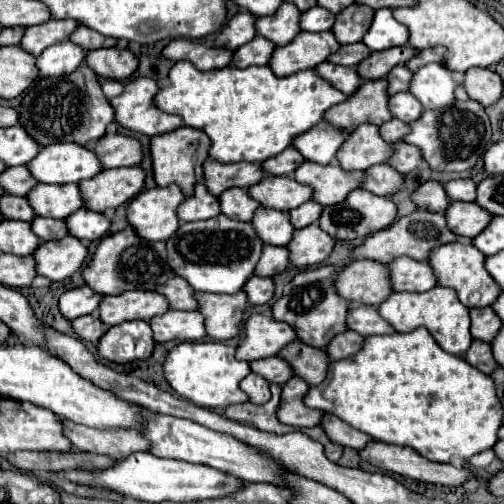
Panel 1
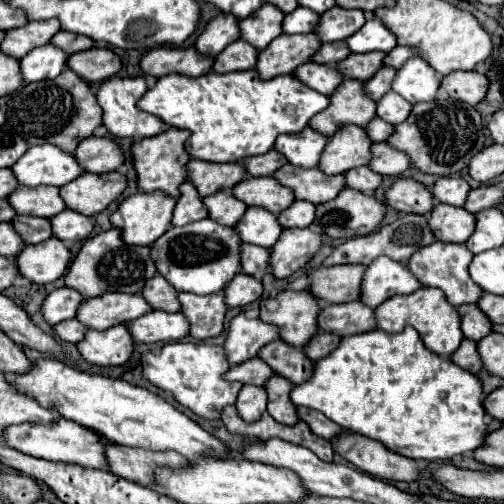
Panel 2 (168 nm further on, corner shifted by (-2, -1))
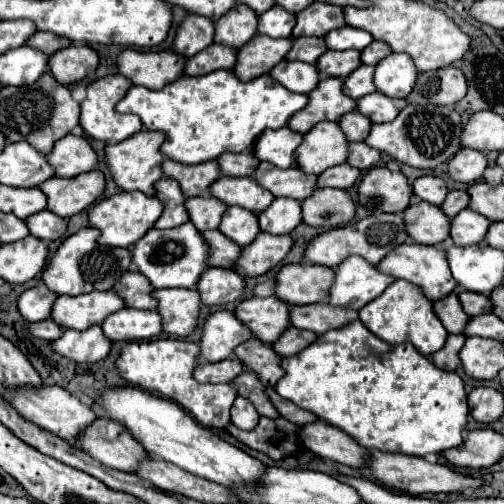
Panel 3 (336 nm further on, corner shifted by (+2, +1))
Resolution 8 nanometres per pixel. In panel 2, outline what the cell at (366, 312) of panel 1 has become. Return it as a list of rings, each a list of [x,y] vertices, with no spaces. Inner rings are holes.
[[[362,302],[324,306],[318,316],[318,326],[324,332],[332,332],[338,336],[352,336],[378,328],[374,310],[370,306],[364,306]]]

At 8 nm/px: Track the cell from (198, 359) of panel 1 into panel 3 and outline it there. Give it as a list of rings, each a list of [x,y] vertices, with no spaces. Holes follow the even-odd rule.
[[[158,338],[148,342],[126,342],[116,360],[118,374],[136,388],[146,392],[158,392],[160,396],[176,402],[196,422],[206,428],[226,428],[230,422],[230,408],[236,398],[232,384],[200,384],[192,380],[192,372],[198,366],[198,344],[180,338]]]

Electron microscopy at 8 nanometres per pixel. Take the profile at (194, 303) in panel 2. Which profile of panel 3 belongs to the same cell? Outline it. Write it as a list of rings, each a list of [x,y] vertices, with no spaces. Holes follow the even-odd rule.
[[[164,288],[154,290],[152,298],[158,300],[158,314],[162,316],[162,330],[174,336],[190,336],[198,322],[200,296],[190,288]]]

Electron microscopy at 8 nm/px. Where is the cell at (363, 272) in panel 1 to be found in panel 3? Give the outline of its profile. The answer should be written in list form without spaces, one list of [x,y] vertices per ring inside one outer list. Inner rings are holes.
[[[284,264],[274,280],[276,298],[286,304],[314,304],[328,300],[334,270],[314,264]]]

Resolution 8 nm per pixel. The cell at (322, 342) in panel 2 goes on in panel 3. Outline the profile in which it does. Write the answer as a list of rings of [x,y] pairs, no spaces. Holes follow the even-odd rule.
[[[290,326],[290,328],[286,328],[280,334],[278,342],[274,342],[272,348],[280,356],[294,356],[300,350],[304,350],[308,344],[312,344],[314,340],[316,340],[316,334],[314,332],[308,332],[308,330],[300,330],[300,328]]]

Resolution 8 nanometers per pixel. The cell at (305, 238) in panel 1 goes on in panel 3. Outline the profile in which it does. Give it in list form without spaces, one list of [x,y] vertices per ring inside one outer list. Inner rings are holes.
[[[260,232],[252,244],[244,246],[244,252],[240,260],[236,260],[234,270],[246,276],[266,274],[270,268],[278,266],[284,260],[290,248],[292,248],[292,238],[288,234],[272,236],[272,234]]]

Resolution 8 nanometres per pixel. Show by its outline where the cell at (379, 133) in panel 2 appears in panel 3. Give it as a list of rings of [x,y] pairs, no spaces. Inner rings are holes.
[[[346,112],[344,116],[340,116],[338,126],[342,128],[348,142],[362,142],[370,132],[372,122],[360,112]]]

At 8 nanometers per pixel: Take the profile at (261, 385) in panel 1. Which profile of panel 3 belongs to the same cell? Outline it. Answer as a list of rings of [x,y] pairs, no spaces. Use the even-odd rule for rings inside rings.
[[[238,396],[232,406],[232,424],[242,430],[252,430],[252,428],[256,428],[258,420],[260,420],[260,416],[256,414],[256,408],[252,404],[248,404],[248,400]]]

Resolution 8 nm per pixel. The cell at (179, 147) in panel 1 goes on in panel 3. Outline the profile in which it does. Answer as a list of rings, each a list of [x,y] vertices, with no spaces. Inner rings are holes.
[[[140,130],[136,134],[132,134],[130,138],[118,142],[118,144],[108,144],[104,148],[104,158],[106,158],[106,166],[116,182],[118,188],[130,192],[130,190],[140,190],[146,196],[154,196],[154,182],[162,178],[162,170],[160,164],[164,160],[162,152],[160,152],[160,144],[164,142],[164,134],[162,132],[150,132],[150,130]]]

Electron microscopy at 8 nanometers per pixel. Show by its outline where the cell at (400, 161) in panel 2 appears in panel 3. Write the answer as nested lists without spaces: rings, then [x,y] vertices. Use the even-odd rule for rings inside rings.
[[[350,142],[348,144],[348,164],[352,164],[354,168],[370,170],[376,164],[380,164],[380,158],[382,158],[382,154],[364,142]]]

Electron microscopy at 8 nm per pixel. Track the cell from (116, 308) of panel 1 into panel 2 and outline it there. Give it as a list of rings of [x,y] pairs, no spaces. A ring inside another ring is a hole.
[[[110,292],[96,298],[88,298],[78,310],[78,320],[92,330],[112,328],[116,324],[128,324],[144,314],[148,314],[152,306],[144,302],[140,294],[122,294]]]

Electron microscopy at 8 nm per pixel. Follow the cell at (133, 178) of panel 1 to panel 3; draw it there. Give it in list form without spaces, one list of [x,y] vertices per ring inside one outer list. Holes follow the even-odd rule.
[[[98,170],[76,178],[52,178],[40,184],[46,194],[46,208],[62,218],[70,218],[88,208],[104,192],[104,174]]]

